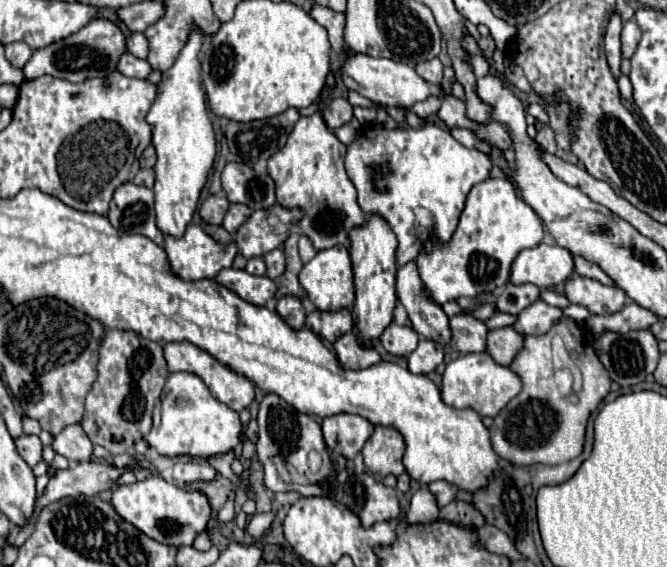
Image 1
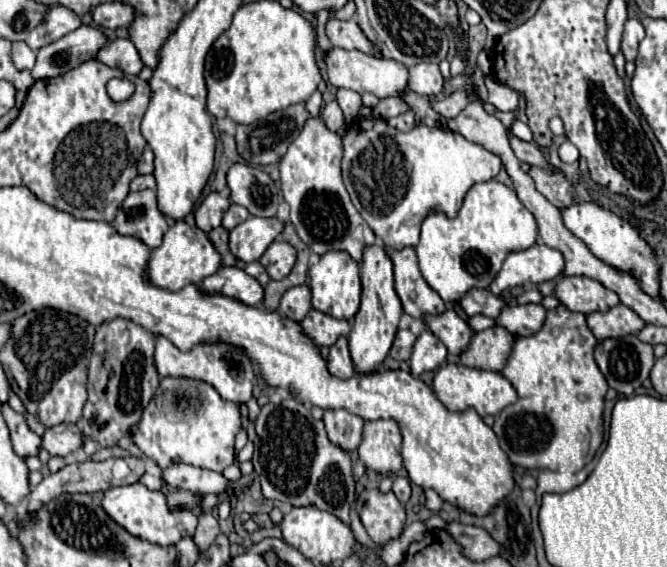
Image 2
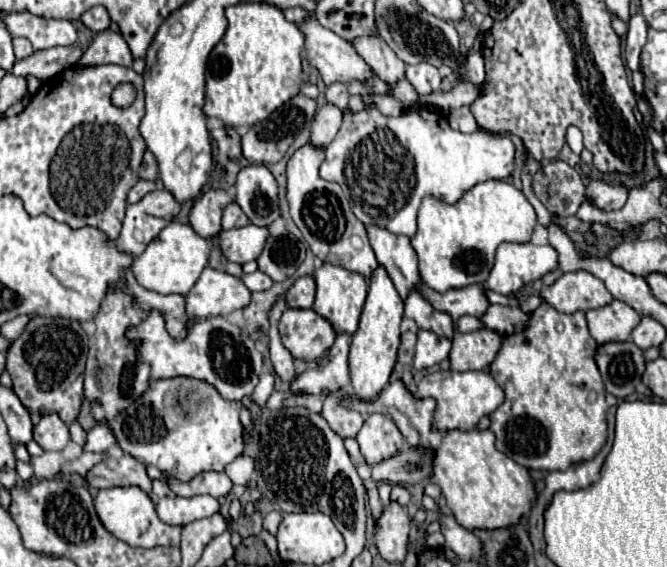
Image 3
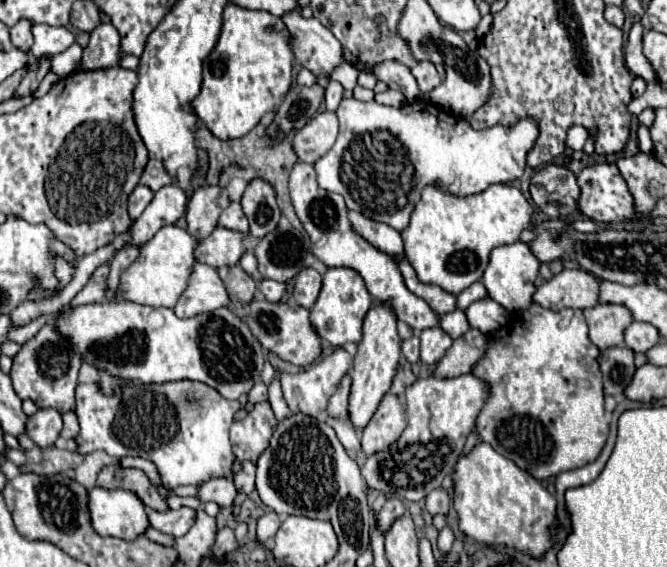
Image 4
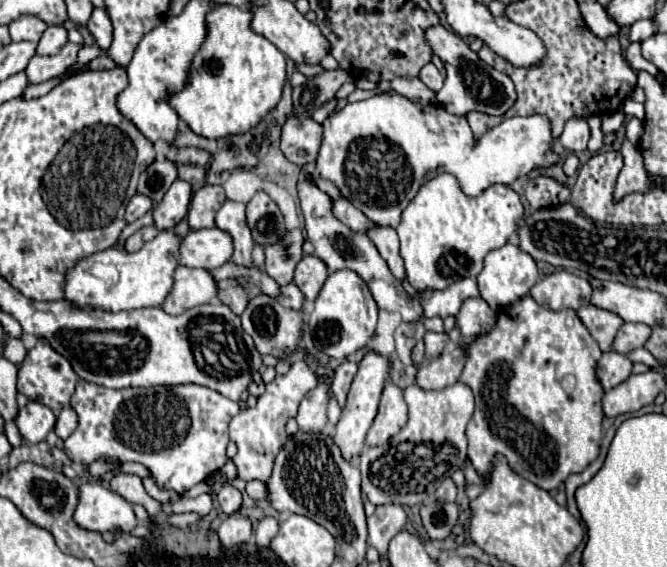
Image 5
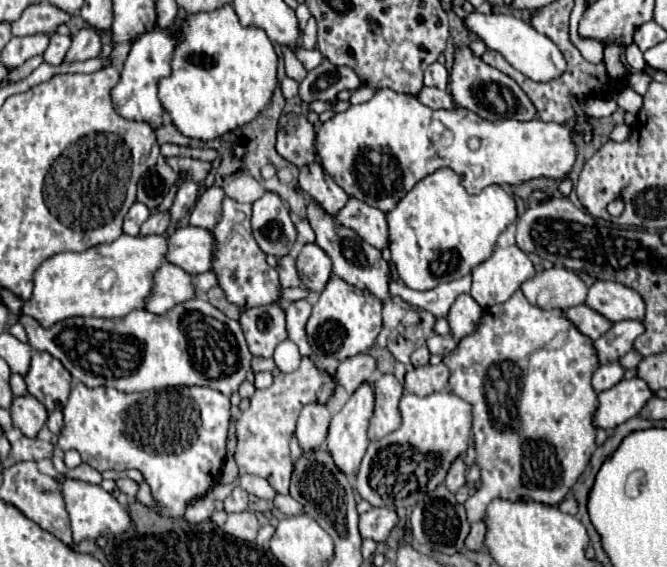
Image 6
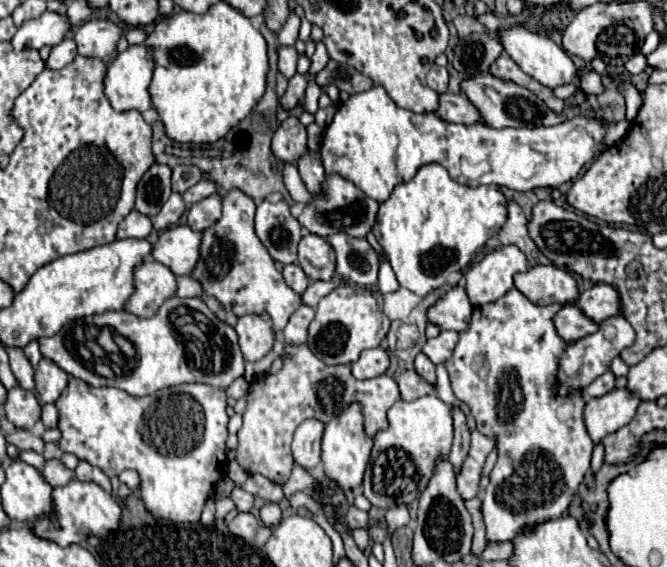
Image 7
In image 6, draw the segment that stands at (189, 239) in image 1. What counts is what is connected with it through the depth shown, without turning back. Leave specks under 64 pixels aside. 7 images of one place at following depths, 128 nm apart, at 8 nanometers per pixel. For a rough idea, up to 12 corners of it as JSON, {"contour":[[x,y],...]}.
{"contour":[[166,236],[54,254],[20,314],[44,328],[144,306]]}

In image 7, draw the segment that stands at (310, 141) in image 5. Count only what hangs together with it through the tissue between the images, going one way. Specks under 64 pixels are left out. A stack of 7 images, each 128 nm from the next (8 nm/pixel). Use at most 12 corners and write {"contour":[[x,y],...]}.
{"contour":[[288,116],[272,138],[280,162],[306,152],[306,128]]}

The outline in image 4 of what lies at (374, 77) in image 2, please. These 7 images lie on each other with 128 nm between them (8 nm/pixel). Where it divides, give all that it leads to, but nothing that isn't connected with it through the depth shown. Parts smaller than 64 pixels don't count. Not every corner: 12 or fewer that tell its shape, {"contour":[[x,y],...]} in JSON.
{"contour":[[286,12],[294,58],[312,74],[330,74],[342,44],[316,18]]}

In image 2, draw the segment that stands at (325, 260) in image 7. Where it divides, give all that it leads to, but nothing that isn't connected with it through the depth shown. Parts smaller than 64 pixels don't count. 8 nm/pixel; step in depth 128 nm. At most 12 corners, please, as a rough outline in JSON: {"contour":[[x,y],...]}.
{"contour":[[306,284],[290,288],[280,302],[284,316],[300,322],[312,308]]}

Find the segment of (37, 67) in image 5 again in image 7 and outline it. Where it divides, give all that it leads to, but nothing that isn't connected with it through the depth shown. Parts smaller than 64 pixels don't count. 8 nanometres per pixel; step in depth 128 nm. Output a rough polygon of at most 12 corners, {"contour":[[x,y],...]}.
{"contour":[[92,18],[78,28],[78,54],[108,62],[120,22]]}

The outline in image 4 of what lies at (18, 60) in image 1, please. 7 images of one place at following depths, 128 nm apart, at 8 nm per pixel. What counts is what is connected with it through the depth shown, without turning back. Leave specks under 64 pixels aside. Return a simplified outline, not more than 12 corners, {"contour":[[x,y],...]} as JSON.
{"contour":[[32,20],[10,28],[12,44],[20,50],[32,46]]}

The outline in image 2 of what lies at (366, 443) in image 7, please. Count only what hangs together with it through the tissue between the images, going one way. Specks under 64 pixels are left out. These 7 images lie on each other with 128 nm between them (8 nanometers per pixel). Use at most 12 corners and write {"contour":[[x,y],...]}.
{"contour":[[364,250],[348,344],[356,374],[384,366],[404,310],[392,260]]}

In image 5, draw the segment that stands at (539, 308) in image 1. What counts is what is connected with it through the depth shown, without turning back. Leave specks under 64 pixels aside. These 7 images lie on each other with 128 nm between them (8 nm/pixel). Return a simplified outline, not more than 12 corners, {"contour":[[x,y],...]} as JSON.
{"contour":[[468,298],[456,328],[472,340],[496,324],[496,312],[480,298]]}

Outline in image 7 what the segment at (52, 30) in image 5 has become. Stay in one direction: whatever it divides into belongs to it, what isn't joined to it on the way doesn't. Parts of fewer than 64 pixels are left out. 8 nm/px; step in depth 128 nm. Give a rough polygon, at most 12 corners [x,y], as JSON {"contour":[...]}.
{"contour":[[64,38],[52,48],[46,66],[60,70],[76,58],[76,44]]}

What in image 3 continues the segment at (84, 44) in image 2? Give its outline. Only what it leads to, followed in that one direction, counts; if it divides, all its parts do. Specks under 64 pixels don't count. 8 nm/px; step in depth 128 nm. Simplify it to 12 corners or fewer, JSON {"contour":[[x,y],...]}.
{"contour":[[40,50],[16,60],[14,76],[32,74],[48,80],[74,66],[82,50]]}

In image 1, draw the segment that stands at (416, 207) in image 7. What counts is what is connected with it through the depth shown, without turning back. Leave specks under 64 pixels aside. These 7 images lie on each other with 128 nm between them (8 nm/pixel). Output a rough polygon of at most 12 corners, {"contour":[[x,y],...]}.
{"contour":[[508,178],[476,184],[448,242],[424,240],[438,304],[504,286],[544,224]]}

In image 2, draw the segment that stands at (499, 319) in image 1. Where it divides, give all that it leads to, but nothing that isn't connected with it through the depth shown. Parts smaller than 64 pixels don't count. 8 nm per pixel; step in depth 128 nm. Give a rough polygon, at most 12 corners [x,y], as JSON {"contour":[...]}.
{"contour":[[472,316],[468,326],[474,332],[486,330],[496,322],[486,316]]}

